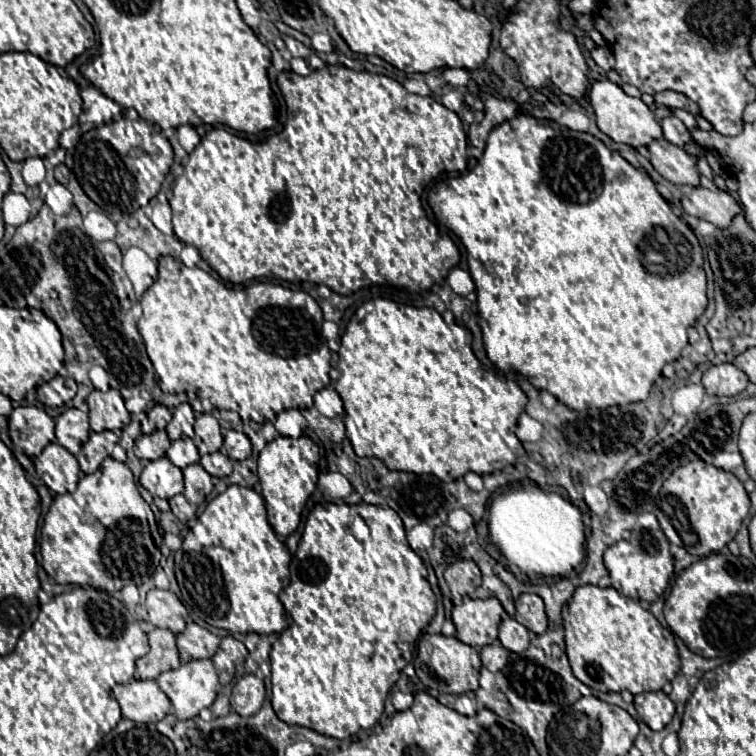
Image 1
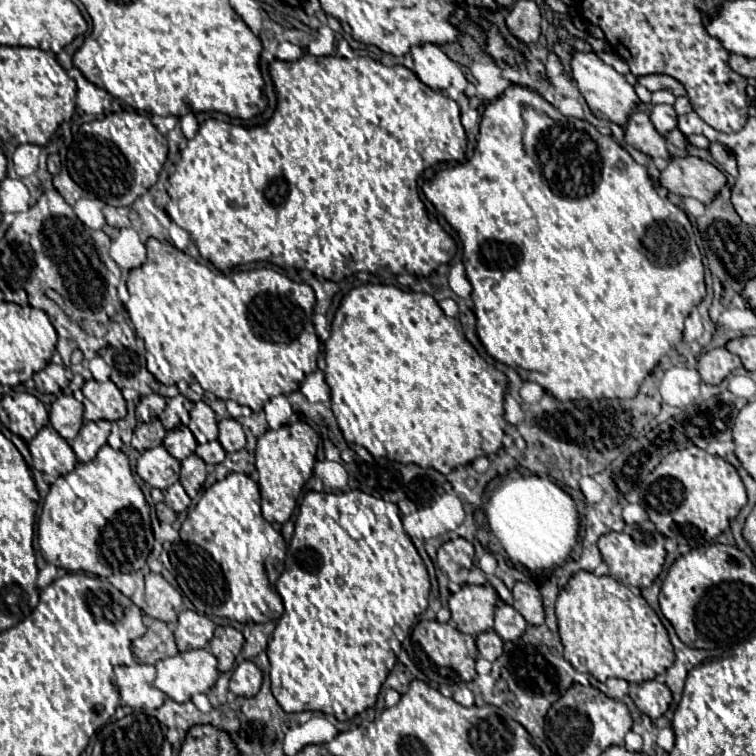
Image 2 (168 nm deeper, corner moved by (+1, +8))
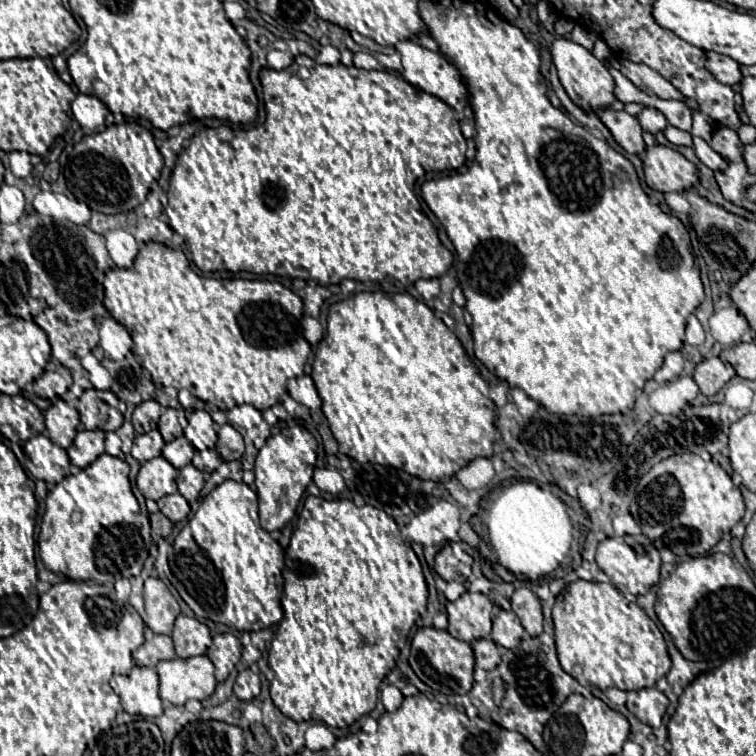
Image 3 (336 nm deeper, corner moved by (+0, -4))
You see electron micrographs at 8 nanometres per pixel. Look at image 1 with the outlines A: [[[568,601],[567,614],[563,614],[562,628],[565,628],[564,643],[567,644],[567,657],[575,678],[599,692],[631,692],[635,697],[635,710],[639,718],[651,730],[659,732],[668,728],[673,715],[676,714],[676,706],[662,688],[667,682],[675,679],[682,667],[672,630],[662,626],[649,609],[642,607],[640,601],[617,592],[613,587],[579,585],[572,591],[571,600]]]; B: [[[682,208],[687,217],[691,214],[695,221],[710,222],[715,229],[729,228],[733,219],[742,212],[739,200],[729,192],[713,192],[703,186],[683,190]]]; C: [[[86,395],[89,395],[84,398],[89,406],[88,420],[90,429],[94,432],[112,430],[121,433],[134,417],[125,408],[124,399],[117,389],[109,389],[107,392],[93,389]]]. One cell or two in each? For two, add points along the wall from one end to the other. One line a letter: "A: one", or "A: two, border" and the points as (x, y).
A: two, border (661, 690), (642, 691), (634, 696)
B: one
C: one

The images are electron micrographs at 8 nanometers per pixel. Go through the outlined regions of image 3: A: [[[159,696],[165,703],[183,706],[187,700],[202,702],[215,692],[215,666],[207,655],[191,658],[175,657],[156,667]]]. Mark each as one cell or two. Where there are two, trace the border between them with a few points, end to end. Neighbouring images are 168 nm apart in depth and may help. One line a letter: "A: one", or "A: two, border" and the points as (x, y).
A: one

